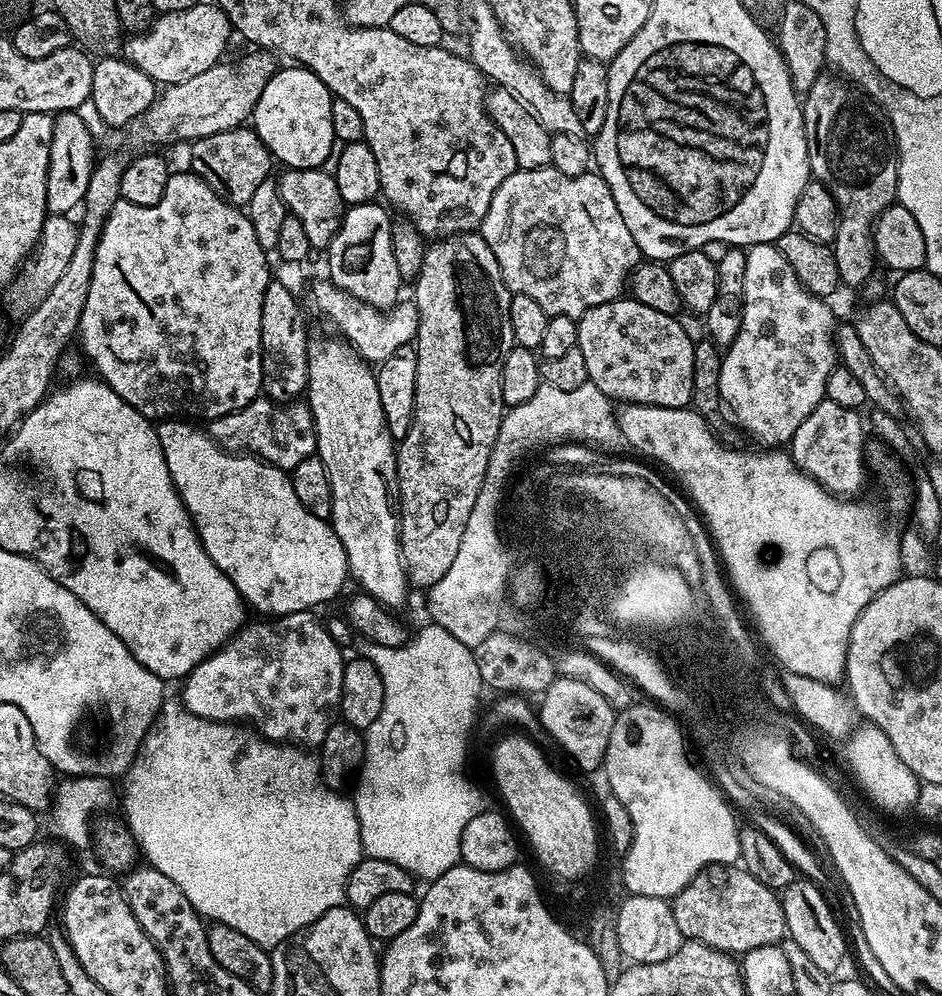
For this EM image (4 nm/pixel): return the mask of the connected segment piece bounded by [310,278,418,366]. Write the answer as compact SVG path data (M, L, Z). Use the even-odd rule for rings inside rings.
M323 278L313 284L310 292L312 304L325 320L332 324L363 359L371 365L390 358L395 350L415 341L418 328L418 310L413 299L407 298L397 301L390 309L376 309L360 299L346 294L329 279Z

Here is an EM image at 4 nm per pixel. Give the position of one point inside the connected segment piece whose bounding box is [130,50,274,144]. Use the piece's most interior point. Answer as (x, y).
(222, 98)

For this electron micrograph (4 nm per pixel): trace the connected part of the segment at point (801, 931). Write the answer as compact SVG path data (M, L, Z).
M797 878L793 880L790 886L782 889L780 905L784 911L784 926L787 939L796 944L798 950L802 950L802 954L806 954L806 958L810 958L810 962L814 964L817 971L823 974L832 974L832 971L844 960L844 936L840 933L840 924L836 921L836 916L832 913L832 908L828 905L827 898L820 892L822 892L821 885L813 883L809 879Z

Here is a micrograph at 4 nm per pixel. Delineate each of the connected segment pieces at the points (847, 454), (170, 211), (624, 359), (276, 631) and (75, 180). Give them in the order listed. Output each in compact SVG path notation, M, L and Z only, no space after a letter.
M826 398L798 426L790 442L790 455L799 471L817 480L826 491L837 498L856 498L864 488L866 473L866 424L854 408L838 406Z
M185 170L185 172L173 171L166 182L166 194L162 194L162 199L159 202L154 202L154 206L134 206L130 202L119 200L114 206L114 210L110 210L104 222L104 229L98 238L98 246L94 250L94 274L90 278L90 294L86 294L86 306L82 310L78 329L78 342L80 340L85 354L88 355L89 362L96 367L95 375L104 383L109 384L122 399L130 402L130 406L134 406L134 410L138 410L149 418L196 418L192 416L201 416L204 422L211 422L230 414L234 410L242 410L242 406L246 406L249 402L255 400L262 392L262 294L266 294L266 286L270 279L268 256L269 253L260 245L254 234L254 226L250 226L247 211L241 210L235 204L226 202L203 178L191 170Z
M621 298L602 302L578 317L578 342L576 348L582 350L586 361L588 383L598 386L609 400L626 404L649 404L663 408L687 408L692 402L694 386L694 340L679 324L675 316L667 316L652 310L649 306L633 298Z
M311 611L295 612L261 619L261 624L245 623L227 644L194 666L192 673L184 677L184 709L207 720L251 722L255 731L267 740L291 742L297 746L319 746L332 727L334 713L340 706L346 656L328 633L327 627L312 616L315 615Z
M58 112L52 116L54 138L50 138L50 166L46 178L46 206L53 216L75 213L86 198L86 186L90 186L90 174L98 160L97 141L86 130L77 112Z

